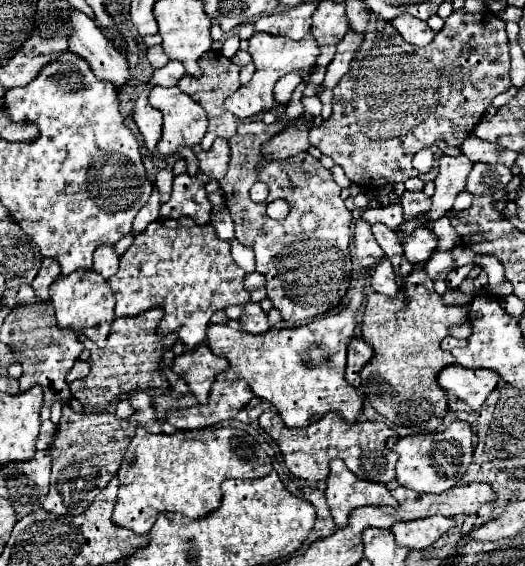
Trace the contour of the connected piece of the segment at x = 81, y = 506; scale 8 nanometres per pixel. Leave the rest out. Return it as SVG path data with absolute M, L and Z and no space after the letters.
M131 393L129 403L135 413L127 419L117 419L107 411L83 411L77 413L69 405L63 405L63 415L57 425L57 435L53 445L49 447L51 455L51 485L49 493L43 501L43 509L57 515L79 515L93 503L99 491L115 477L121 459L125 455L125 447L133 437L135 427L143 427L157 419L153 403L145 393Z

